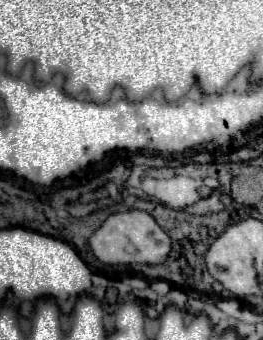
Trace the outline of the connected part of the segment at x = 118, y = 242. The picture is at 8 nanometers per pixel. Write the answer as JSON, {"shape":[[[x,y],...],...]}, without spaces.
{"shape":[[[125,211],[109,215],[101,227],[97,227],[89,237],[89,247],[93,255],[107,265],[133,265],[133,263],[161,263],[171,251],[169,235],[155,223],[155,219],[145,211]]]}

